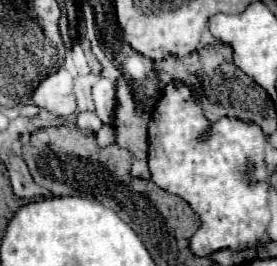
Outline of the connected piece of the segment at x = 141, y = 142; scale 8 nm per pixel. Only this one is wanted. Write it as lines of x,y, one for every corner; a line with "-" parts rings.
124,77
116,93
116,111
114,111
114,129
116,143
132,153
132,175
138,179
150,179
148,171
148,115
136,115
136,103

